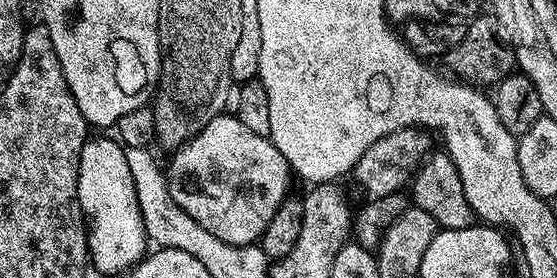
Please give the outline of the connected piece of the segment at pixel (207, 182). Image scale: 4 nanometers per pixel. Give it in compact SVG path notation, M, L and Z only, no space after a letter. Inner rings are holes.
M236 114L216 116L207 126L202 128L188 144L182 144L172 153L173 161L167 164L167 179L171 198L203 226L203 230L211 230L215 238L232 244L256 244L260 241L263 230L267 230L267 222L275 215L275 210L290 195L289 176L291 169L287 158L279 154L279 150L268 136L255 134Z

